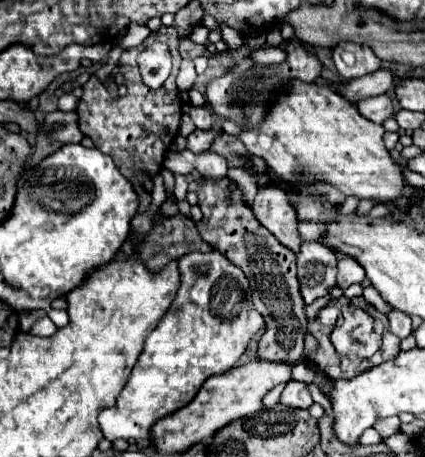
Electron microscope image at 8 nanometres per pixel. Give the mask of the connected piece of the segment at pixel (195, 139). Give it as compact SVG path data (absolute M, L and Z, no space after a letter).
M197 129L195 133L191 133L187 137L187 149L193 151L195 155L205 153L205 151L209 151L209 147L211 147L215 137L219 137L217 131L201 131L201 129Z

